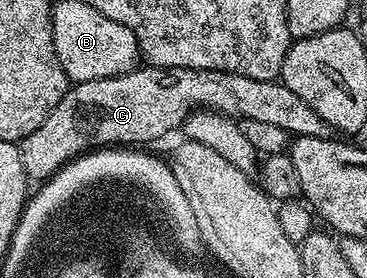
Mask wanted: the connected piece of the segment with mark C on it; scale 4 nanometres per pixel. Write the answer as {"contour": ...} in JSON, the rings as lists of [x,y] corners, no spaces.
{"contour":[[[138,66],[127,74],[73,84],[63,94],[59,106],[55,106],[55,110],[51,110],[51,114],[43,118],[43,126],[31,130],[31,134],[27,134],[27,138],[19,142],[23,170],[30,181],[44,182],[65,164],[90,150],[104,149],[106,146],[149,146],[147,144],[152,140],[161,140],[176,128],[178,131],[194,110],[208,110],[241,120],[267,122],[279,126],[293,138],[310,136],[328,140],[335,132],[330,124],[319,118],[319,114],[315,114],[315,110],[311,110],[311,106],[307,106],[307,102],[303,102],[303,98],[299,98],[299,94],[294,94],[280,79],[247,78],[243,74],[231,74],[223,70]]]}

